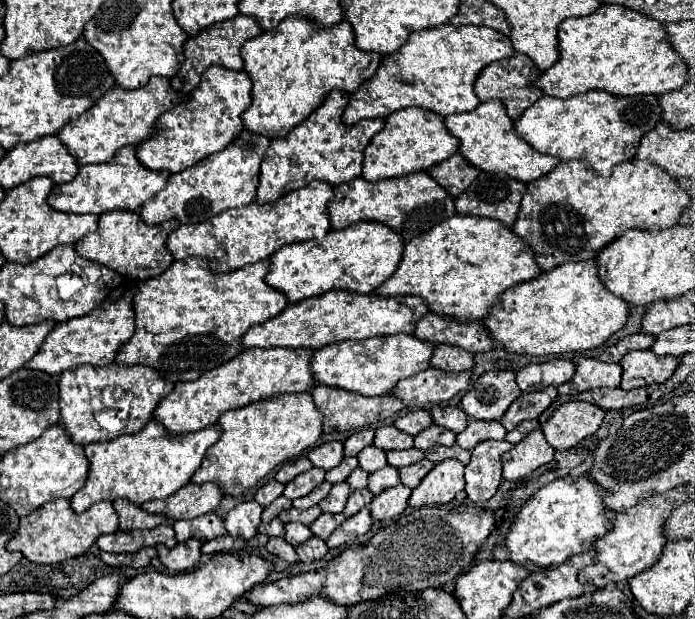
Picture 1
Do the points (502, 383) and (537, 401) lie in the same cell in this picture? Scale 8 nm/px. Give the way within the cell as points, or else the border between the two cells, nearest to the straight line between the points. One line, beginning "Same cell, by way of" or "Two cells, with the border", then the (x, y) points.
Two cells, with the border (499, 420), (505, 415), (513, 401), (521, 396), (522, 392)

